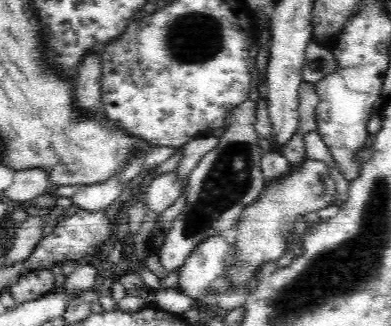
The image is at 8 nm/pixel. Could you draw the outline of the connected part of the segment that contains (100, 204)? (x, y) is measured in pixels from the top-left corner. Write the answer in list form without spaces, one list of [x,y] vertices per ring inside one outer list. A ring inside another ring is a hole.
[[[116,172],[103,182],[80,186],[71,197],[72,204],[74,203],[77,208],[80,208],[80,211],[88,211],[89,213],[106,211],[109,205],[117,201],[121,191],[120,172]]]

